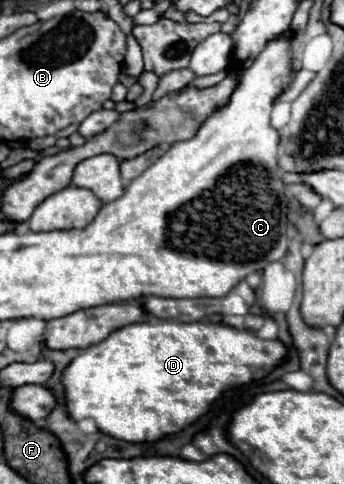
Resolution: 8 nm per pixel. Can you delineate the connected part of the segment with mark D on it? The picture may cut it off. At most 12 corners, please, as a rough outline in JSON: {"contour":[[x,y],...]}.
{"contour":[[151,317],[63,373],[67,411],[155,443],[285,343]]}

